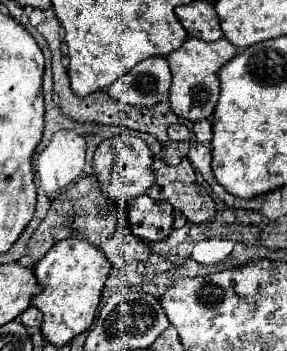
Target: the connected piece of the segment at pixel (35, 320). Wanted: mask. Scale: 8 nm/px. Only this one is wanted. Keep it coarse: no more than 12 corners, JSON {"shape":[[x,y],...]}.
{"shape":[[30,306],[22,316],[26,328],[40,328],[42,312]]}

